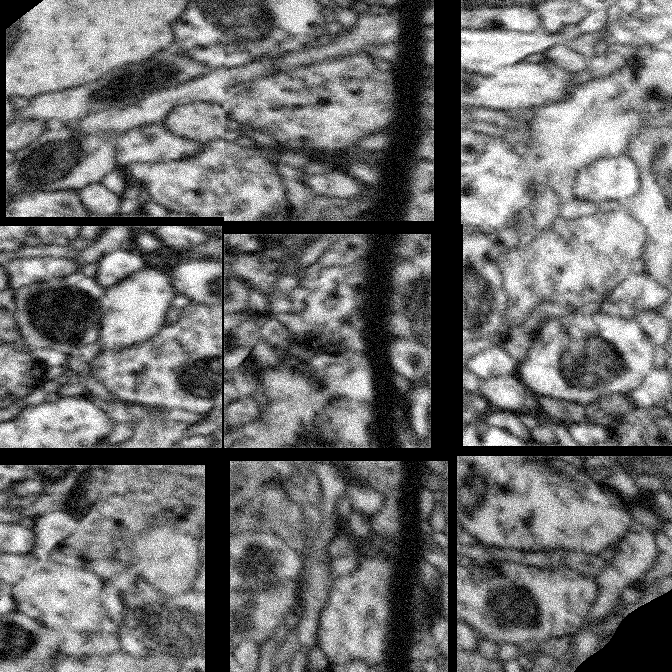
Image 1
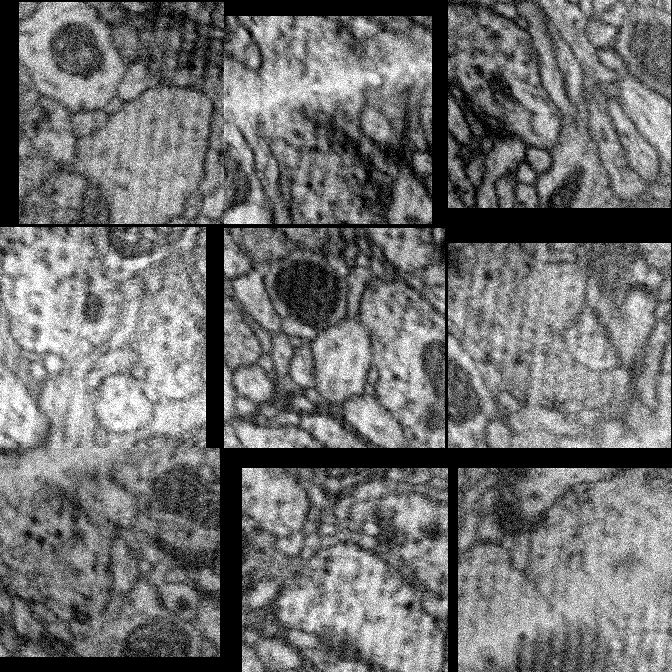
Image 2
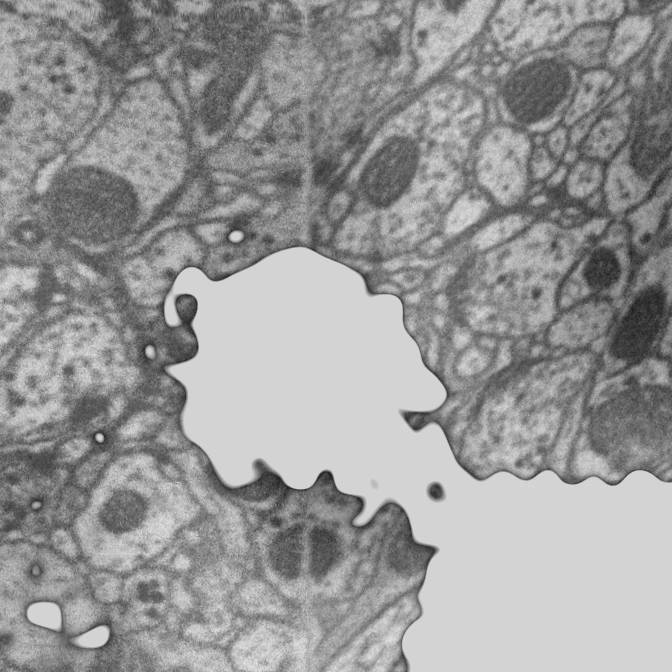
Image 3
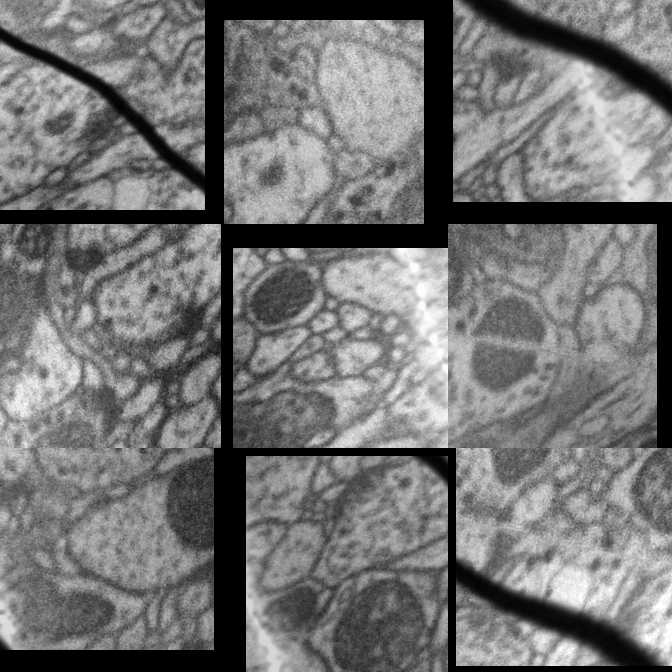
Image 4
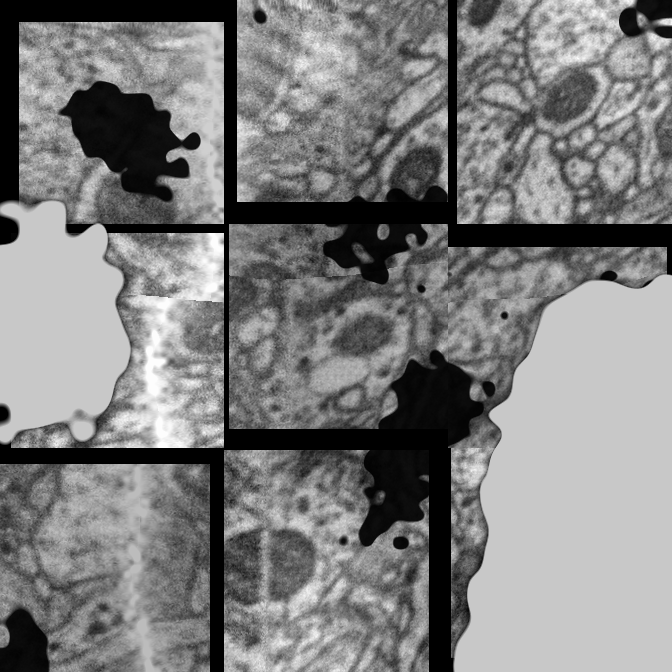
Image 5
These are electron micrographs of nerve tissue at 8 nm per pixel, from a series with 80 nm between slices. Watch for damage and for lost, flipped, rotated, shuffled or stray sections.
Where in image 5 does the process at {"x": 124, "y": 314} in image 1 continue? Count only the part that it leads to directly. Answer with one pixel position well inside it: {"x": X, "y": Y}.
{"x": 541, "y": 200}

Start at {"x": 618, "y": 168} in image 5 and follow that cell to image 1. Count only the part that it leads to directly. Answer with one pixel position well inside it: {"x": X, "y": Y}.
{"x": 96, "y": 199}

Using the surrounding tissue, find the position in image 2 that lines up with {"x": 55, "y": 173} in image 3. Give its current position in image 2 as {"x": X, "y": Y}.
{"x": 598, "y": 628}

